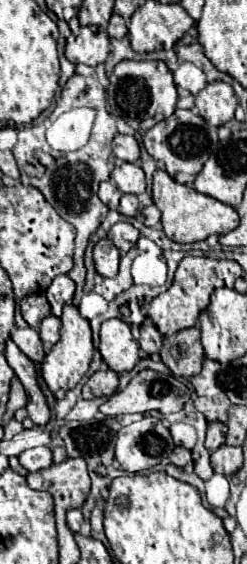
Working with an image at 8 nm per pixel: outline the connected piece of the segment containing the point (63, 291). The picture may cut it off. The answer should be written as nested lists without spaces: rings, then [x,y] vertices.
[[[57,275],[53,279],[53,283],[45,291],[45,295],[47,295],[49,303],[51,303],[51,309],[53,309],[55,317],[61,317],[63,305],[71,303],[73,293],[75,293],[75,283],[67,275]]]

